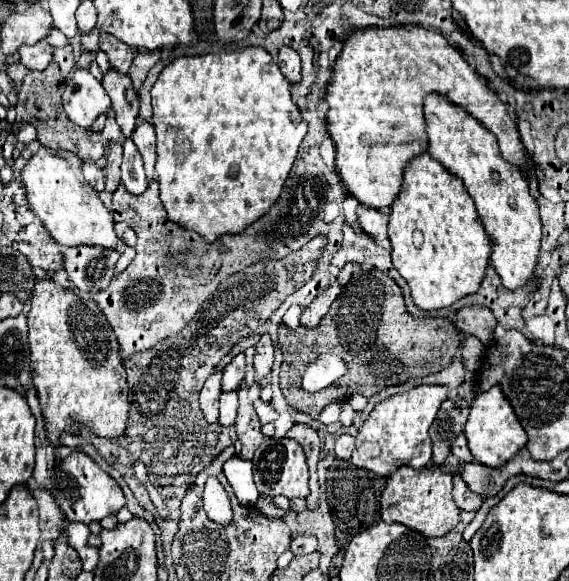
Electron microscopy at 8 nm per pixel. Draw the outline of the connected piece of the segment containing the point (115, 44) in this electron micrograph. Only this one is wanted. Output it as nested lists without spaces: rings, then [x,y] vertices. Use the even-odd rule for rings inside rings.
[[[101,33],[99,47],[109,55],[111,67],[115,67],[121,73],[127,73],[133,61],[133,49],[129,45],[123,45],[117,37],[111,37],[111,33]]]

